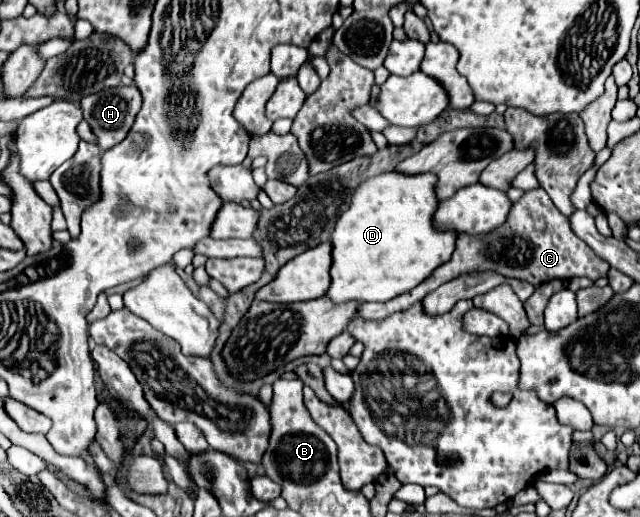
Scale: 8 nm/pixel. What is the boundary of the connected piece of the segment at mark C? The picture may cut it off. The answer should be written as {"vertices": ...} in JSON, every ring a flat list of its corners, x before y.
{"vertices":[[533,189,533,191,527,191,525,197,521,197,513,205,509,219,501,227,497,227,489,233,483,233,483,235,459,235,457,247,455,247,451,259,447,263,439,265,431,273,431,277,427,277,421,285,395,297,393,301,363,303,359,309,359,315,363,319,385,319,391,313,409,309,411,305,421,301,427,293,437,289,441,283,455,279,459,273,477,273,477,271,495,271,509,279,529,281,531,285,537,287,551,279,607,277,609,263,601,261,601,257,597,257,593,253,593,249,589,249,589,245,585,245,585,241,581,241,573,233,569,219,553,205,553,201,549,199,549,195,543,189]]}

